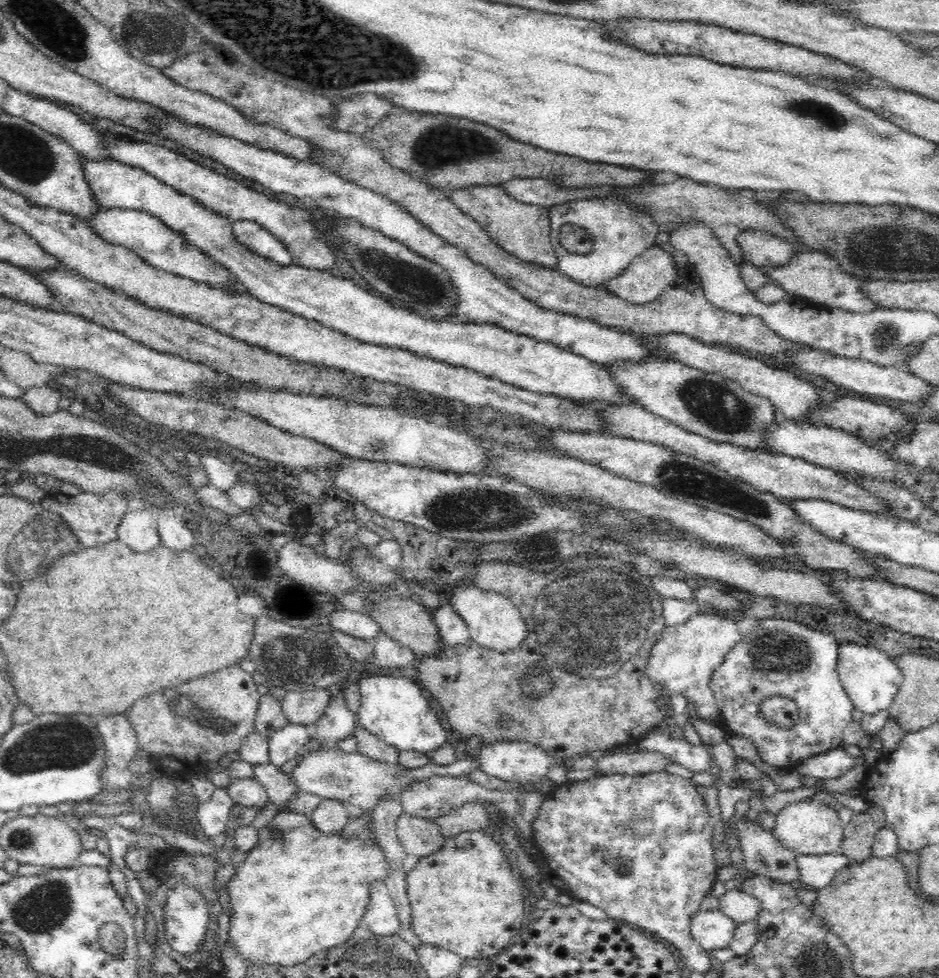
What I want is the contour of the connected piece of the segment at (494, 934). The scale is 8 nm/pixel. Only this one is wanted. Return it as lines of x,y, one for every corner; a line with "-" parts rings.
468,831
447,838
440,850
424,856
408,873
408,899
412,908
414,934
422,943
432,945
464,958
488,961
503,952
520,934
529,920
524,914
522,880
512,874
512,861
503,846
485,831

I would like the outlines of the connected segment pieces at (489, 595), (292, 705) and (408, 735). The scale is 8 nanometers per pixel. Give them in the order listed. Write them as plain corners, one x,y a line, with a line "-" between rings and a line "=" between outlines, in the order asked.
473,585
464,586
453,590
450,603
467,622
471,640
495,652
511,653
512,650
518,649
528,636
529,627
522,618
522,613
509,598
500,593
482,590
=
330,690
287,693
280,699
284,714
292,724
312,724
323,716
333,697
=
369,675
360,679
361,705
357,710
358,724
400,750
430,752
449,742
447,730
428,705
424,689
414,680
392,675

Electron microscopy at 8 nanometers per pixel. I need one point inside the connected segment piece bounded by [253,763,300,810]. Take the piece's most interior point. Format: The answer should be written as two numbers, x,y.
281,787

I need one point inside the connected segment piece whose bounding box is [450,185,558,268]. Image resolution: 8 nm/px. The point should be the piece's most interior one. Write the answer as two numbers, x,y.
522,230

